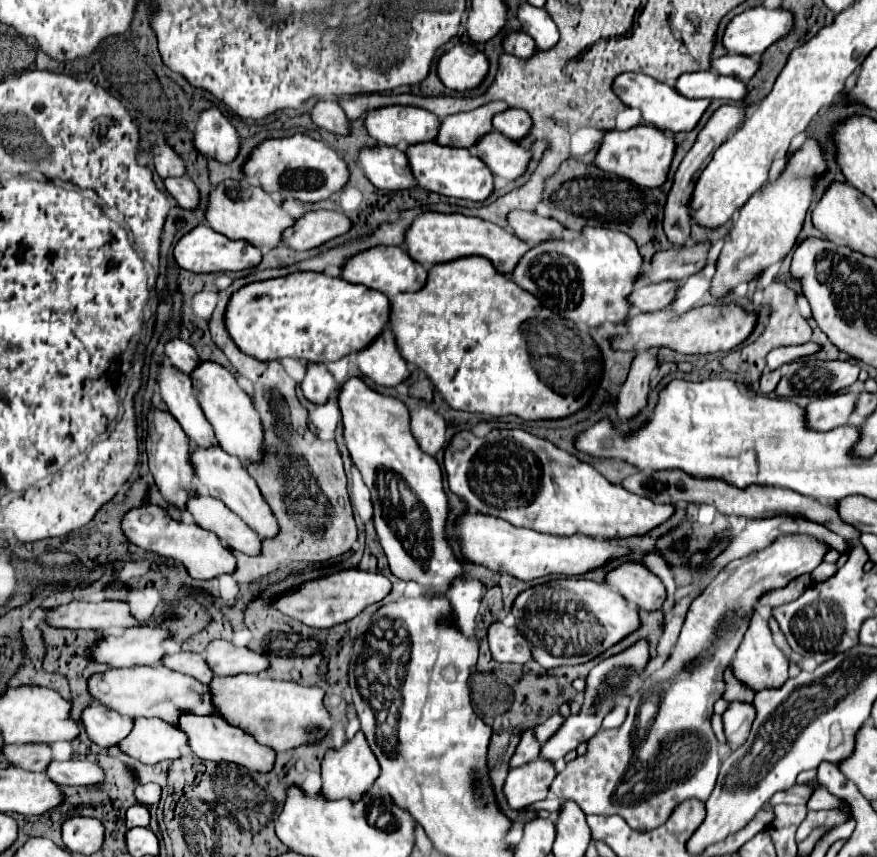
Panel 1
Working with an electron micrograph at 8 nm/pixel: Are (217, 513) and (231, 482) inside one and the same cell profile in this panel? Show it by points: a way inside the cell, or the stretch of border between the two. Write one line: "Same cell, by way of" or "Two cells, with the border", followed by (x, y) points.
Two cells, with the border (203, 493), (223, 502), (229, 510), (237, 514), (262, 539)

